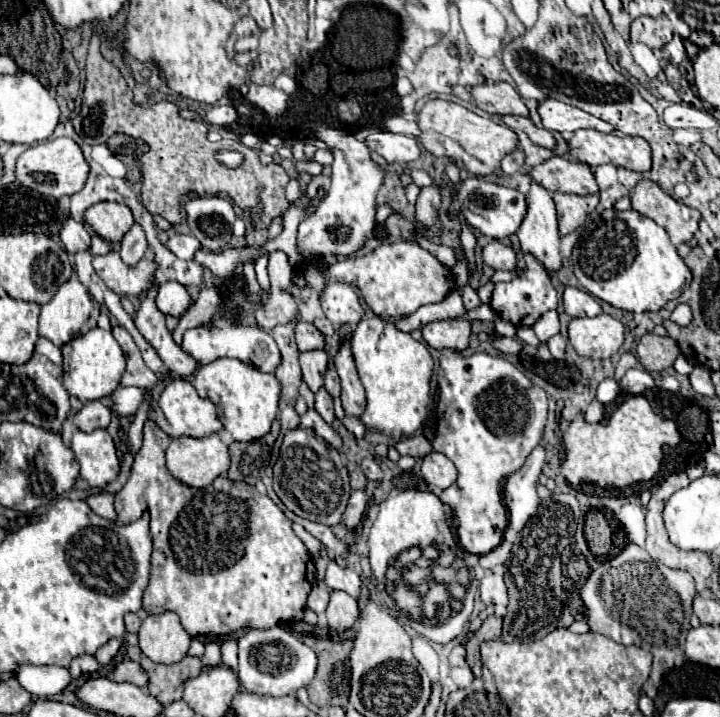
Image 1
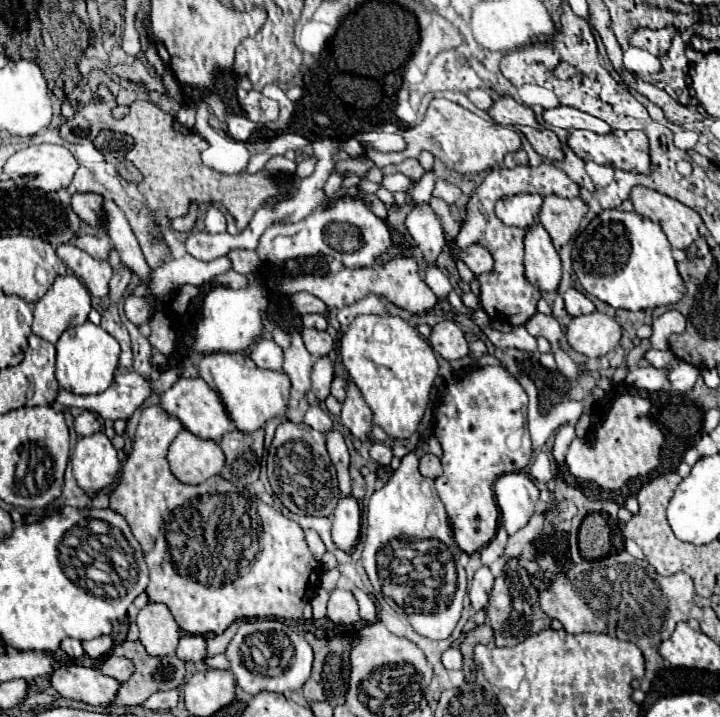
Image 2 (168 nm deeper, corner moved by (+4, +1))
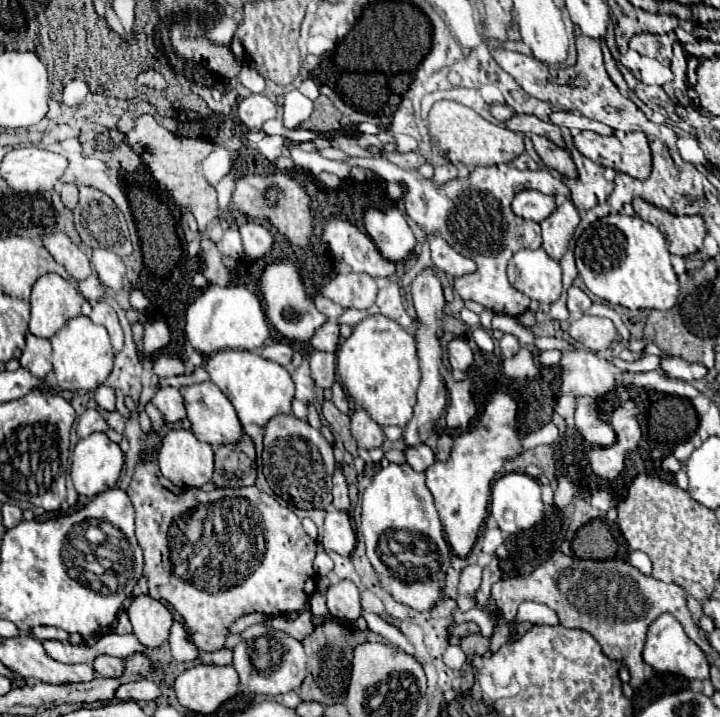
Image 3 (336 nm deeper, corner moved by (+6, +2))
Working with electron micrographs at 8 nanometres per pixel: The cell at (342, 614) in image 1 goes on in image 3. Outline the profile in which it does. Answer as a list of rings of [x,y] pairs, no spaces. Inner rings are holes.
[[[342,580],[338,584],[332,584],[326,596],[328,596],[328,610],[334,618],[348,622],[356,622],[360,618],[360,596],[358,588],[352,582]]]

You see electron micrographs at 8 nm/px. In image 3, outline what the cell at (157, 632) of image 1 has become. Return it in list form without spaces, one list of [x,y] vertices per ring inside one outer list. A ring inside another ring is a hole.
[[[136,596],[126,612],[142,646],[160,648],[168,642],[174,620],[170,610],[160,600],[154,600],[152,596]]]

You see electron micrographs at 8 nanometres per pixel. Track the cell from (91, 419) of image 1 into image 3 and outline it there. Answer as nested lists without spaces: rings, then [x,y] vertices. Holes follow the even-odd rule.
[[[86,410],[80,420],[78,420],[78,426],[76,426],[76,434],[80,438],[86,438],[94,432],[106,432],[108,430],[108,424],[104,420],[104,416],[98,412],[98,410]]]

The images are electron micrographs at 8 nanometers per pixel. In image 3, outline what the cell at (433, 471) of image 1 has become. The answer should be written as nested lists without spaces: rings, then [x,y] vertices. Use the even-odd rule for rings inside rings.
[[[420,444],[420,446],[414,446],[414,448],[406,450],[406,462],[416,472],[426,472],[434,464],[434,460],[436,460],[434,452],[426,444]]]

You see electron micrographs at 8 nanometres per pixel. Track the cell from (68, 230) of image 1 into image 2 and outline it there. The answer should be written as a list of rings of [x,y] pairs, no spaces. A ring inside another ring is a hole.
[[[78,235],[74,239],[74,245],[78,245],[80,249],[84,249],[86,253],[90,253],[94,259],[100,259],[100,261],[106,261],[108,255],[110,255],[110,243],[108,243],[108,237],[92,237],[92,235]]]

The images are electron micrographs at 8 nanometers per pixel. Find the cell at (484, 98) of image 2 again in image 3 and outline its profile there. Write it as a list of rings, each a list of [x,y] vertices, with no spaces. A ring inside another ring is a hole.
[[[492,104],[492,106],[490,106],[490,114],[492,114],[496,120],[504,122],[504,120],[508,120],[508,118],[514,114],[514,110],[512,110],[510,106],[506,106],[506,104]]]

